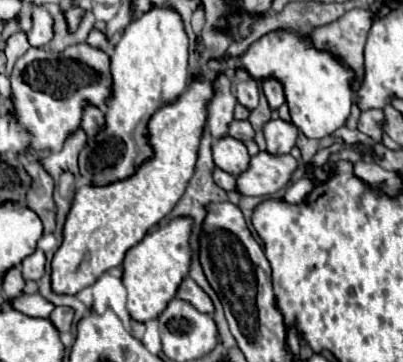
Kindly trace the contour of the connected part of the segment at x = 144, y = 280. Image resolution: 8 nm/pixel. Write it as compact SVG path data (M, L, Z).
M172 219L168 225L150 231L138 245L134 245L124 257L124 273L122 285L128 291L126 311L130 319L146 323L152 317L158 317L160 311L168 305L170 299L176 297L178 285L188 275L190 269L190 249L188 249L188 235L190 235L192 221L190 219Z

